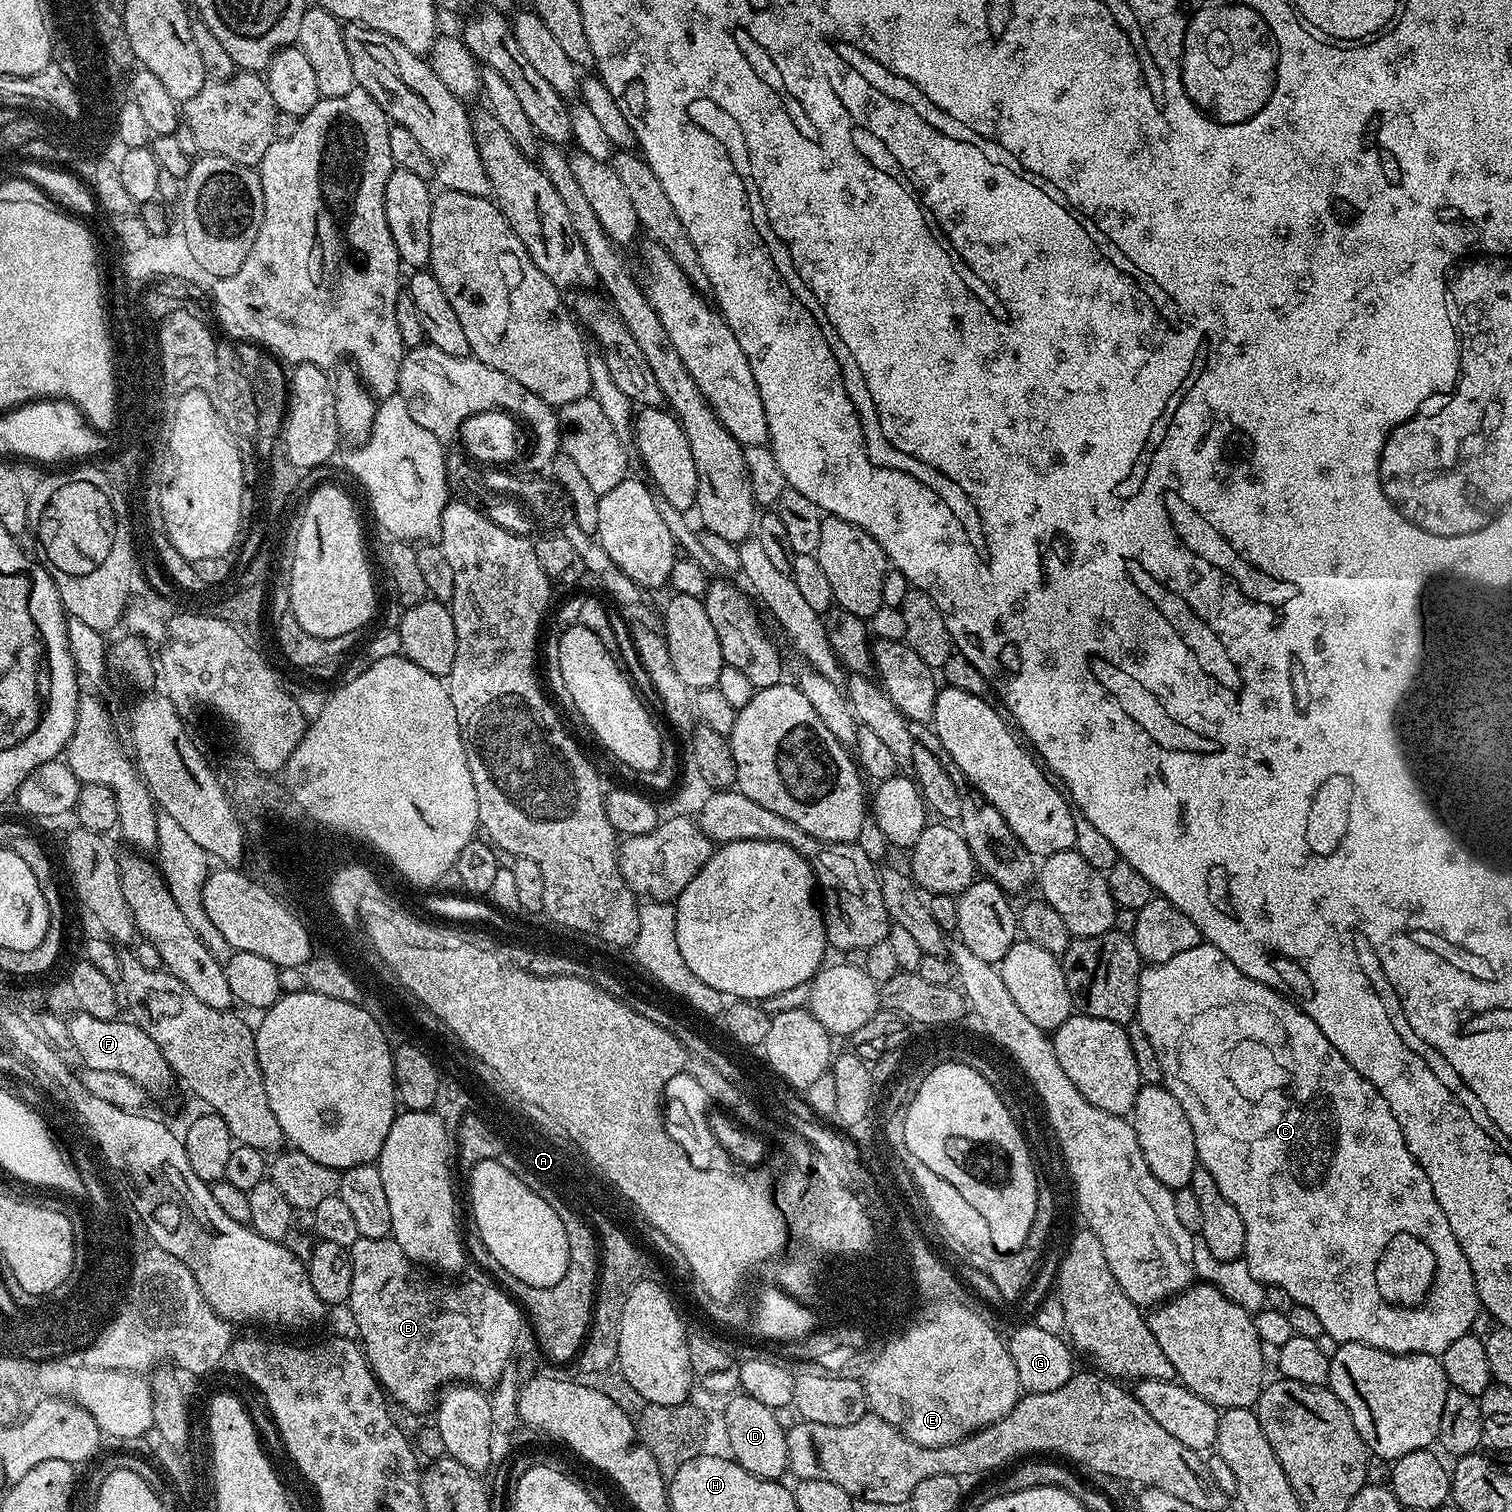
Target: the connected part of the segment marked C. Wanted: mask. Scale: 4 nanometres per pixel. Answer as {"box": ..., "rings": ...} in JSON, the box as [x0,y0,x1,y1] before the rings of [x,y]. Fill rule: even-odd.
{"box":[1135,942,1482,1358],"rings":[[[1202,942],[1190,950],[1182,950],[1182,954],[1174,954],[1170,962],[1150,964],[1141,971],[1135,1023],[1146,1030],[1146,1038],[1150,1038],[1158,1053],[1158,1062],[1162,1062],[1163,1087],[1178,1098],[1178,1106],[1182,1106],[1186,1118],[1190,1118],[1197,1161],[1210,1170],[1226,1202],[1230,1202],[1242,1217],[1242,1226],[1246,1226],[1242,1259],[1260,1284],[1282,1286],[1282,1290],[1289,1292],[1293,1304],[1314,1310],[1324,1327],[1324,1336],[1336,1344],[1362,1342],[1394,1354],[1421,1352],[1439,1358],[1444,1355],[1446,1346],[1471,1333],[1475,1316],[1482,1309],[1480,1295],[1470,1262],[1466,1262],[1466,1254],[1462,1254],[1462,1246],[1458,1246],[1458,1238],[1454,1230],[1450,1230],[1450,1222],[1446,1222],[1446,1214],[1442,1214],[1442,1206],[1438,1206],[1434,1198],[1434,1186],[1430,1186],[1426,1170],[1422,1170],[1410,1154],[1406,1138],[1402,1138],[1402,1126],[1398,1126],[1394,1110],[1386,1106],[1386,1098],[1382,1098],[1375,1086],[1334,1050],[1330,1038],[1318,1030],[1316,1023],[1295,1002],[1262,982],[1254,982],[1254,978],[1242,974],[1222,950]]]}

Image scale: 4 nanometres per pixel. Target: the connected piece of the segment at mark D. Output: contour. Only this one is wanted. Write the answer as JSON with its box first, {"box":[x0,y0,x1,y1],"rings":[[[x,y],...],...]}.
{"box":[725,1394,789,1480],"rings":[[[733,1394],[728,1397],[725,1418],[734,1460],[742,1466],[742,1470],[763,1480],[780,1480],[783,1472],[789,1471],[786,1446],[788,1434],[785,1425],[780,1425],[776,1416],[779,1415],[770,1406],[762,1406],[762,1402],[753,1396]]]}

